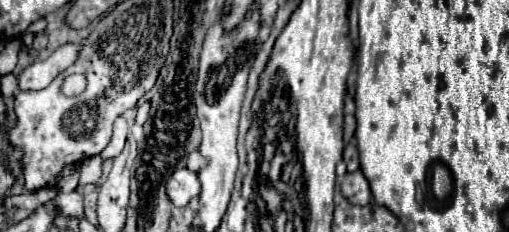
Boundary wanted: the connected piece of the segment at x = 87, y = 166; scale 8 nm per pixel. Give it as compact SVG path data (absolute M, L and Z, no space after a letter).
M92 156L92 158L86 158L82 162L82 182L98 182L100 180L100 174L102 174L102 158L100 156Z

